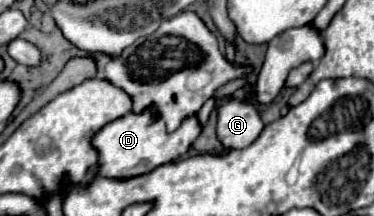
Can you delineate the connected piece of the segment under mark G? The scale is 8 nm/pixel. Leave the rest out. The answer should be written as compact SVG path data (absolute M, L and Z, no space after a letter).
M233 96L219 98L217 104L217 138L227 150L245 148L261 134L263 122L255 106L235 100Z

